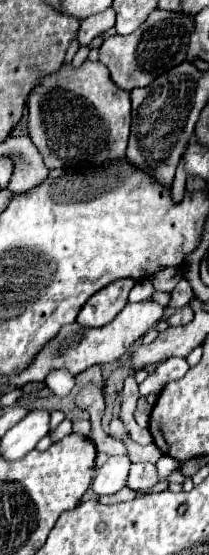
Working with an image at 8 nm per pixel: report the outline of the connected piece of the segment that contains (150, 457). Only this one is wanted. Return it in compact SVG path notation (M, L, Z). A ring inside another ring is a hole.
M126 432L126 439L118 439L126 445L128 457L132 463L152 463L156 464L162 457L162 452L154 443L146 446L136 445Z

